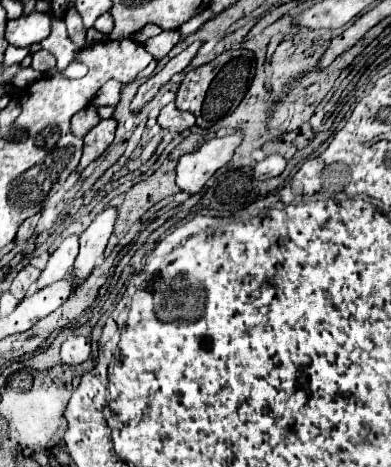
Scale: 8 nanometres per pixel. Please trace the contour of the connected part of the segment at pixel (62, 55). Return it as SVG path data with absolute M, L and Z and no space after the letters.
M54 17L52 18L52 34L44 39L40 46L56 56L58 68L66 68L72 62L72 58L76 56L76 52L80 50L74 44L74 40L68 36L68 30L63 21Z

